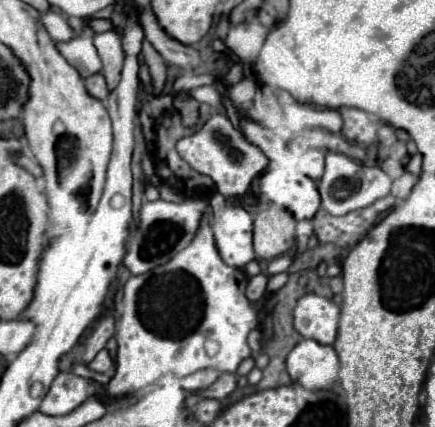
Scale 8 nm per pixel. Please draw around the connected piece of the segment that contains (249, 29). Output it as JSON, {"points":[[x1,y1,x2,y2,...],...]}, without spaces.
{"points":[[252,19,250,23,242,23,242,25,230,27,228,37,226,37,224,43,242,61,256,63,266,35,268,35,268,29,258,19]]}

